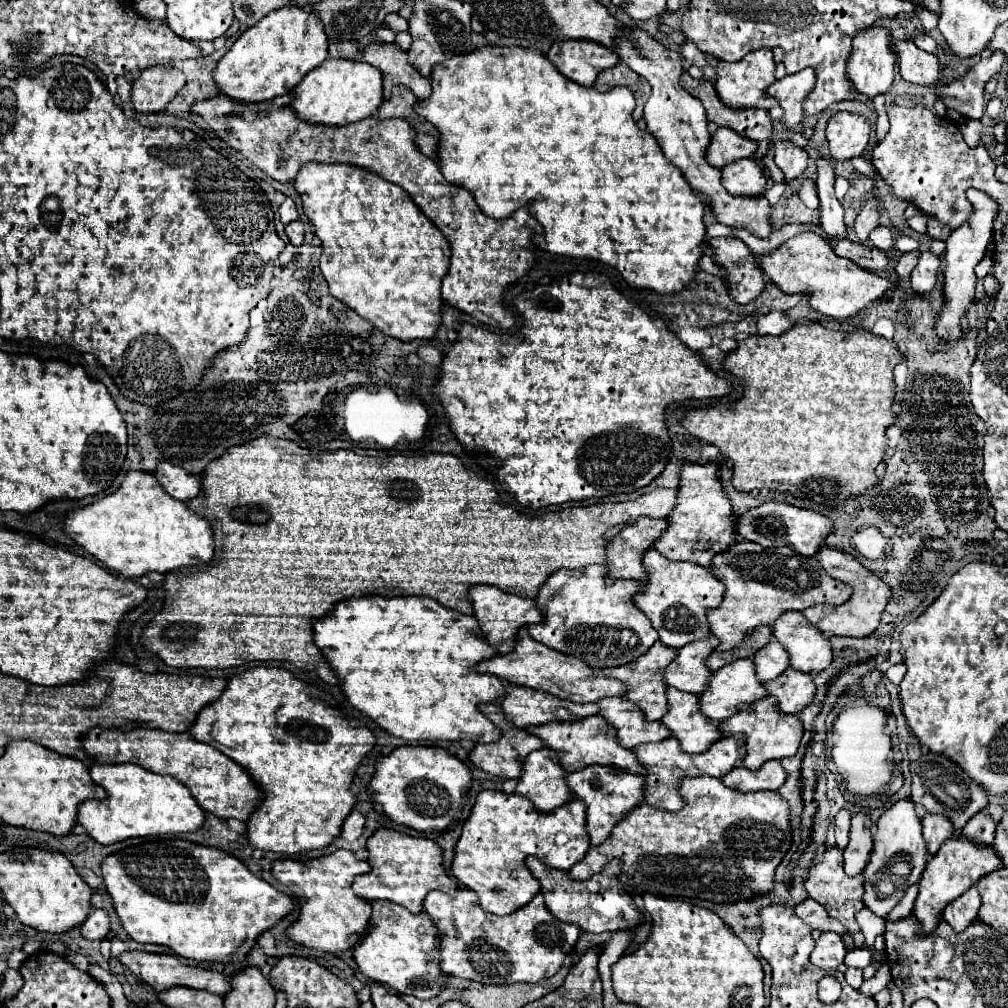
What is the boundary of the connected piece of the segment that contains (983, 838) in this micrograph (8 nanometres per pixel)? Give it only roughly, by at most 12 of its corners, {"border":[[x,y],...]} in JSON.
{"border":[[985,810],[965,824],[963,836],[993,844],[995,822]]}

